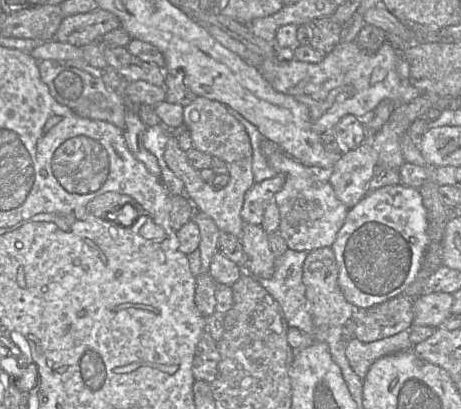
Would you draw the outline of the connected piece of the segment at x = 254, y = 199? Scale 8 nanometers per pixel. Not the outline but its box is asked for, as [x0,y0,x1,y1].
[241,174,285,226]

